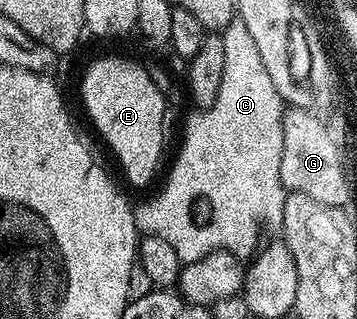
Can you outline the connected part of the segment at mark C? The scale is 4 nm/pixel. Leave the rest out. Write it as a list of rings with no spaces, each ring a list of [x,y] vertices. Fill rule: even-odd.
[[[229,22],[222,37],[226,65],[214,104],[197,109],[185,120],[184,139],[164,187],[134,210],[137,231],[169,242],[181,263],[193,262],[215,250],[228,250],[241,260],[251,259],[261,245],[260,229],[284,224],[286,189],[279,168],[286,106],[266,73],[246,24]],[[199,198],[205,198],[212,209],[205,222],[192,215],[192,205]]]

